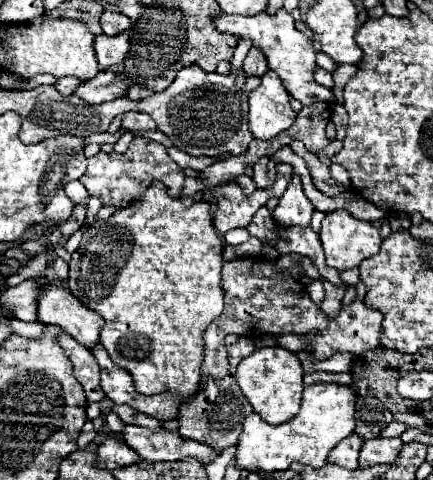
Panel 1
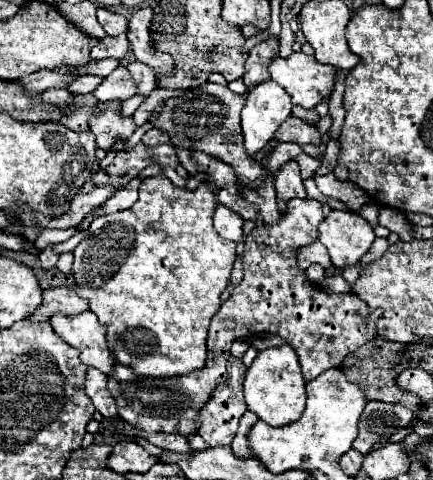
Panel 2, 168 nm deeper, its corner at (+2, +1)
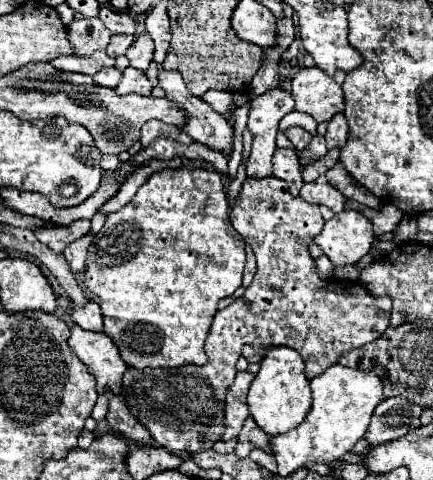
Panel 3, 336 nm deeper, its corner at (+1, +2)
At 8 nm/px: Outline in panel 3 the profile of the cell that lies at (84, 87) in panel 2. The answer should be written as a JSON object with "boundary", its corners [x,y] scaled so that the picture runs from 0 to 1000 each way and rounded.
{"boundary":[[[238,142],[215,158],[224,179],[247,179],[247,183],[266,183],[275,175],[275,163],[279,163],[279,150],[270,142]]]}

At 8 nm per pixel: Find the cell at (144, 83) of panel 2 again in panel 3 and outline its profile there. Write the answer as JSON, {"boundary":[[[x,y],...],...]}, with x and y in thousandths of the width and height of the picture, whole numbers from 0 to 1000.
{"boundary":[[[330,67],[293,104],[293,121],[303,129],[307,142],[321,142],[321,146],[339,146],[344,129],[353,125],[353,79],[344,75],[344,67]]]}

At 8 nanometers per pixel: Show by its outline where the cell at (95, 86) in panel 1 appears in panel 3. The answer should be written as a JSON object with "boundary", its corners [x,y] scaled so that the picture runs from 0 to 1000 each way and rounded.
{"boundary":[[[293,142],[284,150],[284,163],[275,171],[275,179],[266,183],[275,188],[275,196],[298,196],[298,192],[312,192],[312,196],[326,196],[326,200],[344,200],[349,188],[353,188],[353,175],[344,171],[344,163],[335,158],[335,150],[326,146],[312,146],[312,142]]]}

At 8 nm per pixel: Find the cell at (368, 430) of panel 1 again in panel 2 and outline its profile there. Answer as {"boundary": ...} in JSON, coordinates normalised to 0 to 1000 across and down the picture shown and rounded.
{"boundary":[[[850,835],[827,881],[827,910],[818,919],[818,935],[831,944],[850,944],[864,923],[896,919],[901,906],[919,902],[956,873],[952,856],[924,844],[896,844],[878,835]]]}

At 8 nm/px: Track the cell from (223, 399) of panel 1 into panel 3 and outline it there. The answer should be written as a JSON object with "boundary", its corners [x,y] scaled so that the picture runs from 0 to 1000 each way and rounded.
{"boundary":[[[547,775],[547,788],[538,804],[524,813],[524,833],[520,833],[520,904],[515,917],[533,917],[557,900],[557,888],[566,871],[575,867],[570,850],[570,813],[584,796],[589,779],[580,775]]]}

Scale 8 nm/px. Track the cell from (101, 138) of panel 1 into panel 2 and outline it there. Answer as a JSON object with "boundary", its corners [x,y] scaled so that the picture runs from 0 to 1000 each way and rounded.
{"boundary":[[[351,265],[346,273],[337,273],[326,292],[342,306],[356,306],[356,302],[370,302],[370,298],[388,298],[393,294],[388,281],[379,273],[360,269],[360,265]]]}

